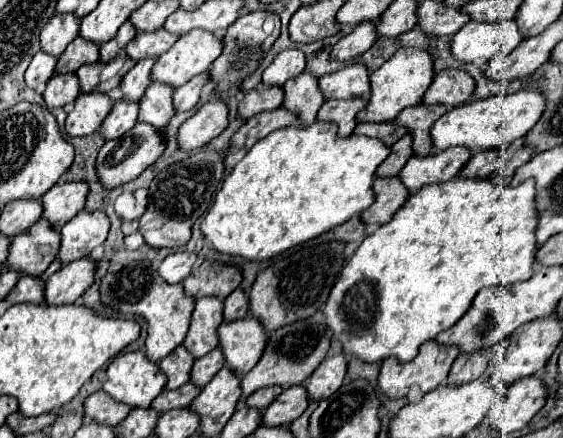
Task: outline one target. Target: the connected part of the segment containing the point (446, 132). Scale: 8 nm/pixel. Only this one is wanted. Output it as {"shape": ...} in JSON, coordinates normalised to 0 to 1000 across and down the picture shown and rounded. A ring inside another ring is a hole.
{"shape":[[[927,203],[909,217],[877,217],[849,231],[828,231],[789,258],[767,290],[767,317],[774,340],[796,340],[824,331],[838,345],[860,345],[874,336],[899,336],[913,317],[931,313],[966,258],[966,217],[956,203]]]}

